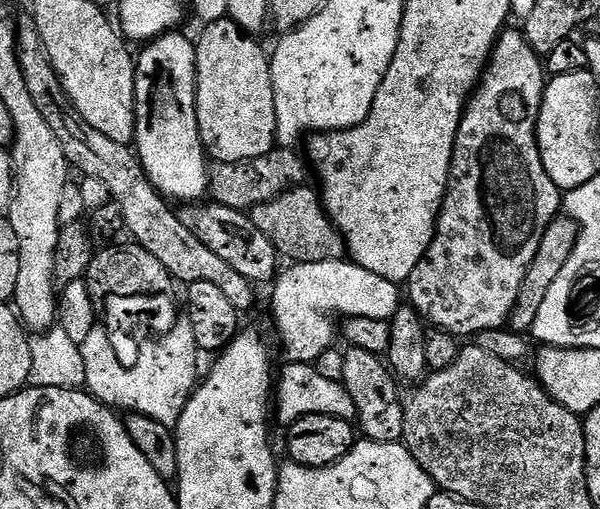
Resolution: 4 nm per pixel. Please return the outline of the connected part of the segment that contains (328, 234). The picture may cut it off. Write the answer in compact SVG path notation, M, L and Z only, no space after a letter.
M315 188L291 189L250 211L254 227L274 243L281 258L289 257L289 262L305 265L323 261L342 261L346 257L344 237L332 226L332 220L324 209L324 202Z

